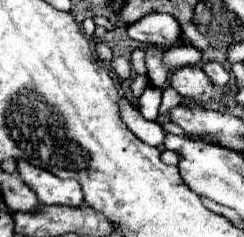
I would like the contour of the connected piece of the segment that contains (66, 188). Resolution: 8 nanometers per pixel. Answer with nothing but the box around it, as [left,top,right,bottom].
[18,161,82,207]

